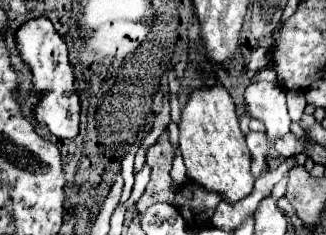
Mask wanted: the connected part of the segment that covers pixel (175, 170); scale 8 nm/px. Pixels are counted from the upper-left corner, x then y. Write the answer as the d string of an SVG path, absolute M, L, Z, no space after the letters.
M176 152L176 160L174 160L174 166L172 166L172 184L174 186L178 186L178 184L182 184L182 182L186 182L188 178L186 178L186 166L184 166L184 162L182 162L182 158L180 158L180 152Z

